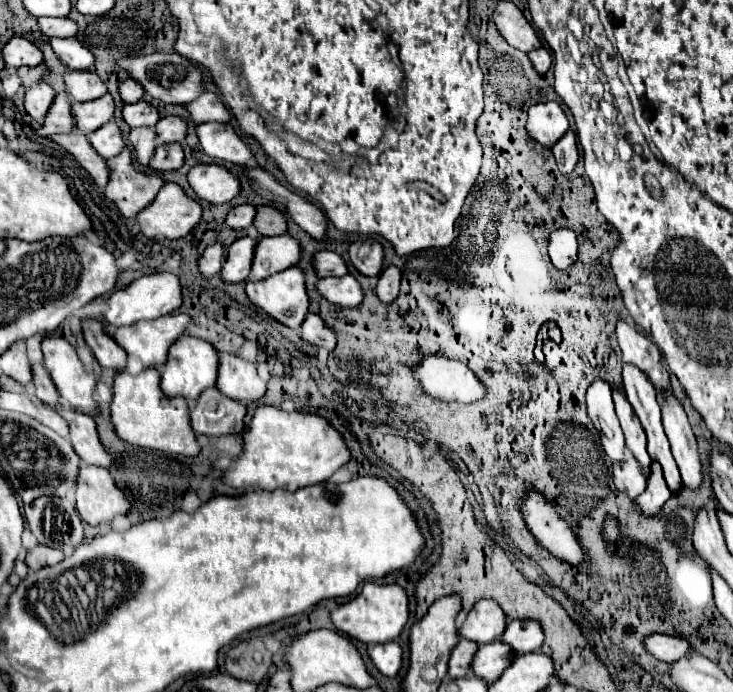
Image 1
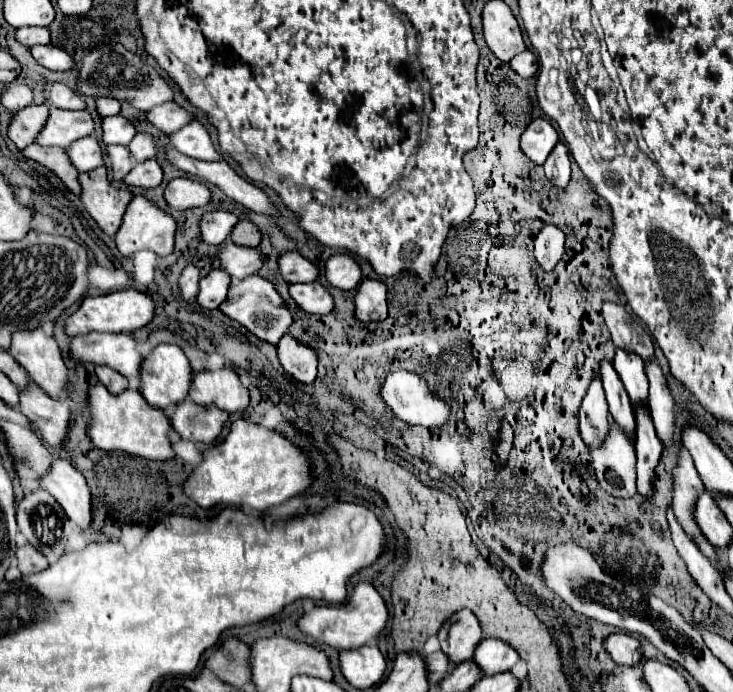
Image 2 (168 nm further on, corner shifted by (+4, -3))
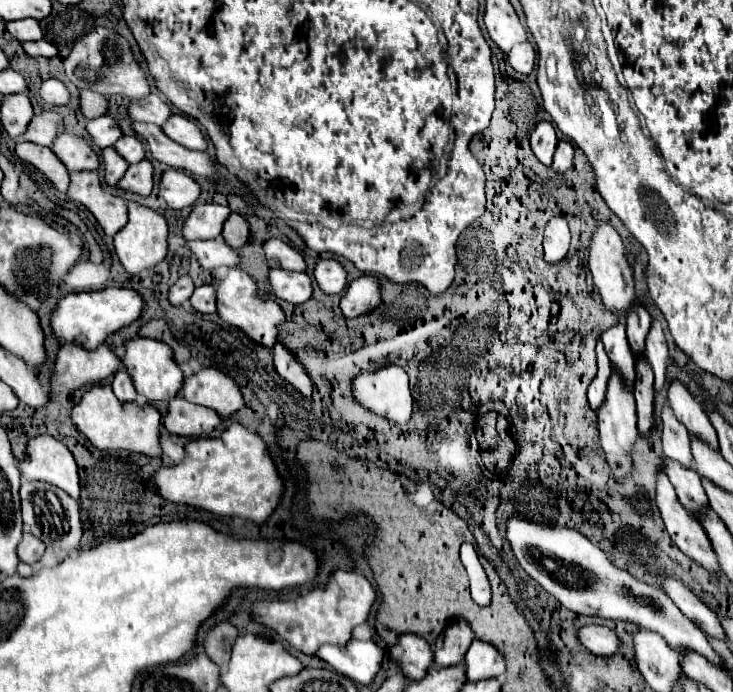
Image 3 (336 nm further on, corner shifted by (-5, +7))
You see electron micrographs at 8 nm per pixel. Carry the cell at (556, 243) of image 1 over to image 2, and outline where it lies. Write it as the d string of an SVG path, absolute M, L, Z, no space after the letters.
M544 226L536 236L536 248L534 256L536 262L542 266L542 270L550 272L560 262L564 254L564 242L566 236L558 226Z

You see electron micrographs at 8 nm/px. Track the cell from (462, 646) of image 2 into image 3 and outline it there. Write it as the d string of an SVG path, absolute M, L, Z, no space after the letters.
M465 618L455 620L449 624L439 640L435 642L435 664L439 666L453 666L465 660L465 652L471 646L475 638L475 632L471 630L469 622Z

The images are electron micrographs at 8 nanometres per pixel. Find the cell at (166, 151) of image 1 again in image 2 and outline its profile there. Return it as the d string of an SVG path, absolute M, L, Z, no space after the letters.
M146 160L136 164L124 178L124 184L136 188L154 188L162 182L162 168L156 160Z

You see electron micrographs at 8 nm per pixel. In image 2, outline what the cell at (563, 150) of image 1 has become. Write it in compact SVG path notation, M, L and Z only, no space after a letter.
M558 142L554 146L548 160L544 162L544 172L546 172L546 178L554 186L560 186L560 188L568 186L568 182L570 182L570 156L568 156L566 144Z

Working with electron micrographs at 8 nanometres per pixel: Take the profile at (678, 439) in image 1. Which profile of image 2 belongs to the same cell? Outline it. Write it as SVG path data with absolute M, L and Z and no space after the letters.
M650 360L644 364L644 368L650 382L648 390L650 414L660 440L668 446L672 444L672 434L674 434L674 398L666 386L666 378L662 374L660 364L656 360Z

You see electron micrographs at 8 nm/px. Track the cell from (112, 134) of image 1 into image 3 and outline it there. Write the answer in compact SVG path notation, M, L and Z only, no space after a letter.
M61 132L53 142L53 152L63 160L63 164L67 164L69 172L99 168L99 156L91 148L91 144L77 134Z

